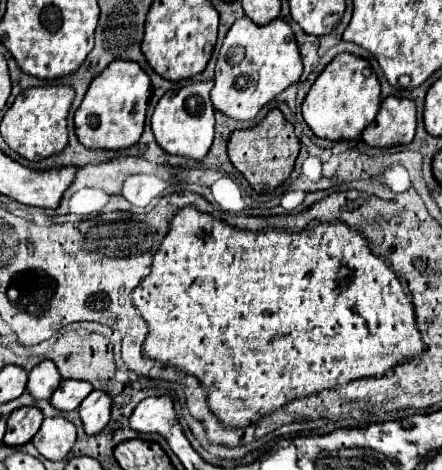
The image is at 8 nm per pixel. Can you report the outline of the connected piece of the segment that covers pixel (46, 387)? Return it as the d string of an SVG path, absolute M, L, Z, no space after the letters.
M45 359L45 361L37 363L37 365L33 367L33 371L29 373L27 391L29 391L35 399L49 399L51 393L59 387L59 383L61 383L59 369L55 367L53 361Z

